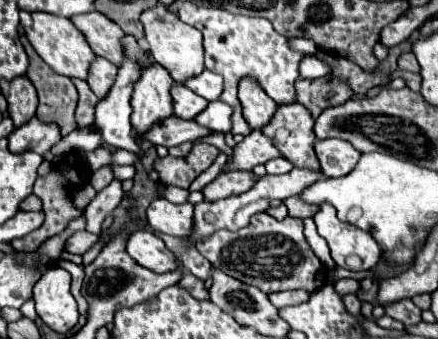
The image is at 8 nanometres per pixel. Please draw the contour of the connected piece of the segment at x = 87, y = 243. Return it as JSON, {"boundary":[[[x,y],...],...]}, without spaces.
{"boundary":[[[80,230],[80,232],[74,232],[66,244],[64,244],[64,250],[70,252],[70,254],[84,254],[94,242],[98,240],[98,236],[86,232],[86,230]]]}

